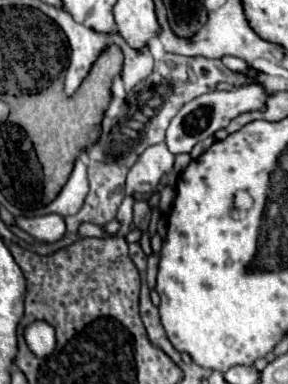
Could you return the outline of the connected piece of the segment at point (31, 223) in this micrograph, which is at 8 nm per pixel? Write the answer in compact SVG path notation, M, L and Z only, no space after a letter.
M44 215L44 217L18 217L16 225L30 233L40 243L60 241L66 233L66 223L62 215Z

